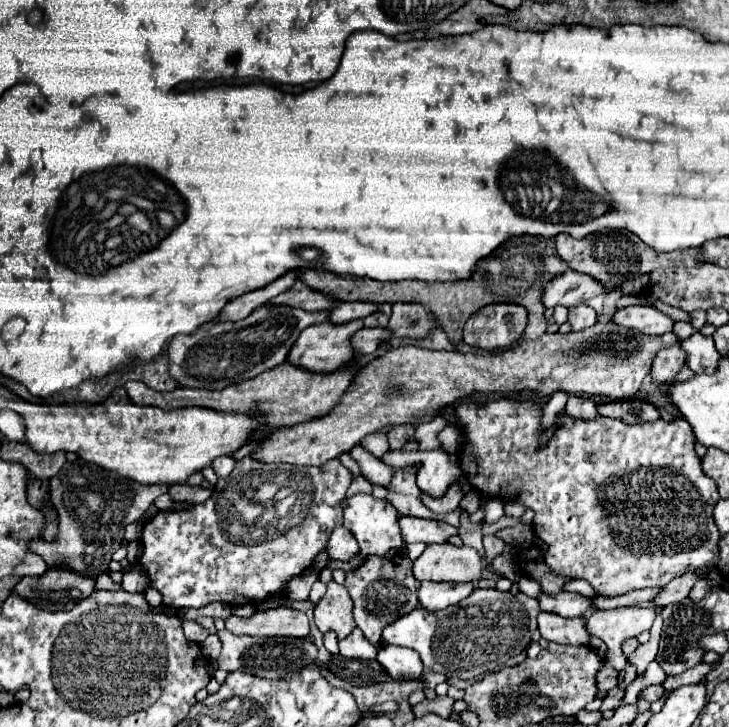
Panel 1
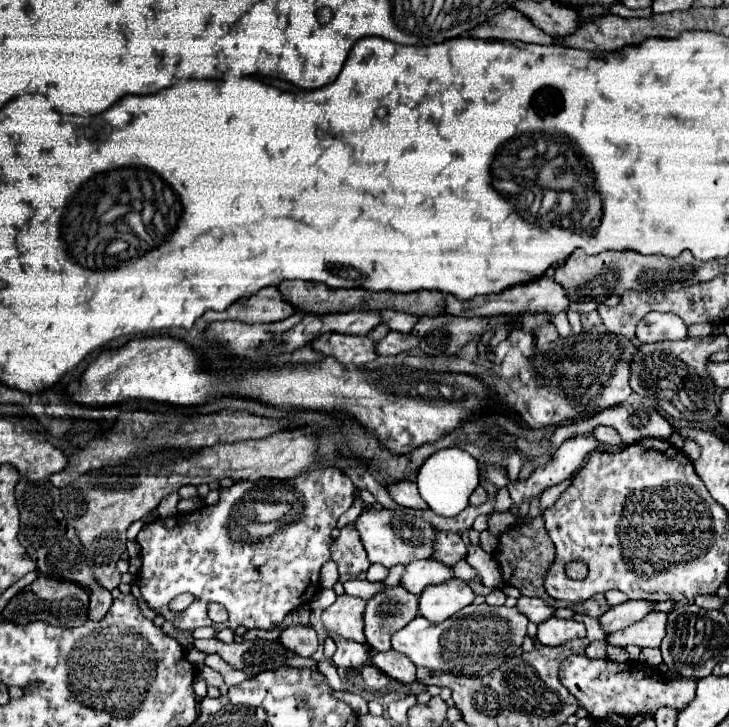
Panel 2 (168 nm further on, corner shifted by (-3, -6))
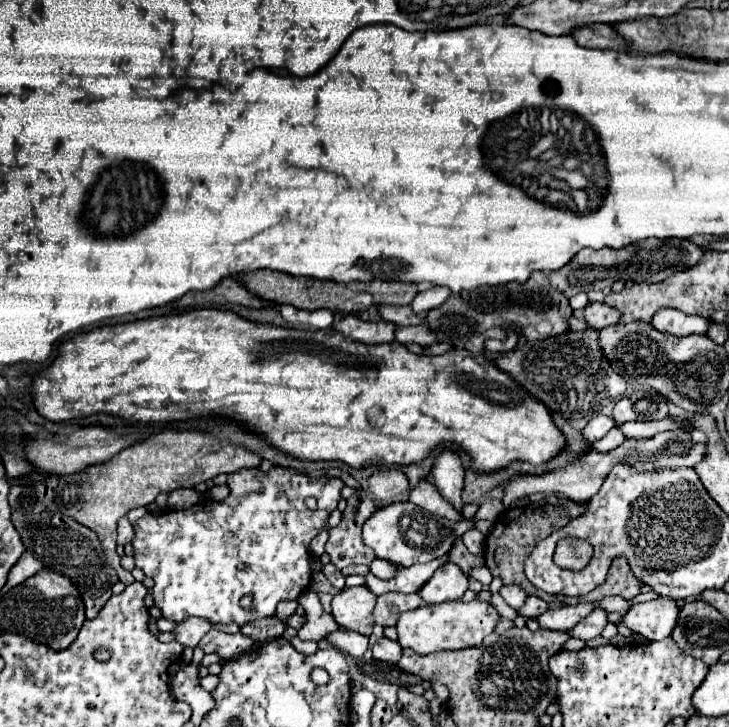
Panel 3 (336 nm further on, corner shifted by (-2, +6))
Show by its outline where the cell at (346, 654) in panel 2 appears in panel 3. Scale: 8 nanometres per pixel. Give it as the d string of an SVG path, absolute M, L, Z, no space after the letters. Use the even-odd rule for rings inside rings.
M265 618L263 620L263 624L249 624L249 626L243 626L241 628L241 632L243 634L247 634L249 638L257 638L257 640L261 640L261 642L267 642L267 638L269 640L273 640L273 638L279 638L279 636L283 636L283 632L285 632L285 624L279 620L279 618Z

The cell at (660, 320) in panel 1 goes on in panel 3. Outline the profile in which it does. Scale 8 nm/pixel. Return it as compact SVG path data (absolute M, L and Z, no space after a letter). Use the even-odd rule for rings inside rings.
M661 308L657 314L653 314L651 324L659 332L667 332L673 336L689 336L689 334L705 334L709 320L701 316L689 316L685 312L679 312L677 308Z

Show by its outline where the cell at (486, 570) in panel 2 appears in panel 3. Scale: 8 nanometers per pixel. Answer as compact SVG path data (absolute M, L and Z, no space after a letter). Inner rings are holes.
M421 478L419 484L415 488L411 488L409 492L409 500L425 510L429 510L435 516L443 516L449 520L463 520L461 512L457 512L449 502L445 502L445 498L441 498L435 490L433 484L427 482L427 478Z

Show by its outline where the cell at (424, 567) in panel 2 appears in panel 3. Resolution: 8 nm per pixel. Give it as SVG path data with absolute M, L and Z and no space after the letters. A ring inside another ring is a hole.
M375 558L373 562L371 562L371 566L369 566L369 570L377 576L377 578L383 578L383 580L389 580L389 578L393 578L401 568L393 568L393 564L385 564L385 560L381 560L381 558Z

